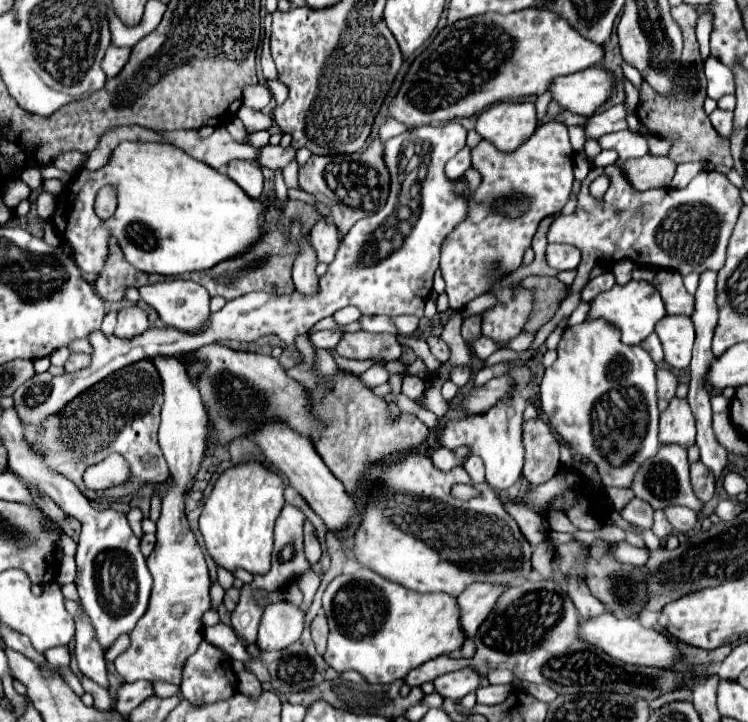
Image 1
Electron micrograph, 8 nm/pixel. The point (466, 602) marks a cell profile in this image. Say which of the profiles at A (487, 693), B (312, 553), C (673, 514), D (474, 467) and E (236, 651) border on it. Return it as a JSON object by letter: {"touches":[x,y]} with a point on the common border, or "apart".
{"A":"apart","B":"apart","C":"apart","D":"apart","E":"apart"}

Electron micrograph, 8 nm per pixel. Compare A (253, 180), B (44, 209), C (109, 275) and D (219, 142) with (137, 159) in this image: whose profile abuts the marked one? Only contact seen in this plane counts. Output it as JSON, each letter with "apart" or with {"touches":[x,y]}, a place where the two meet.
{"A":{"touches":[240,186]},"B":{"touches":[55,207]},"C":{"touches":[123,256]},"D":{"touches":[196,158]}}

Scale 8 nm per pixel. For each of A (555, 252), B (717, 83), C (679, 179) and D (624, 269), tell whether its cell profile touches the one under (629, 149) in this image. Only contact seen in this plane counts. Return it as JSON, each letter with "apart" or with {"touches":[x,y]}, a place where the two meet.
{"A":"apart","B":"apart","C":"apart","D":"apart"}

